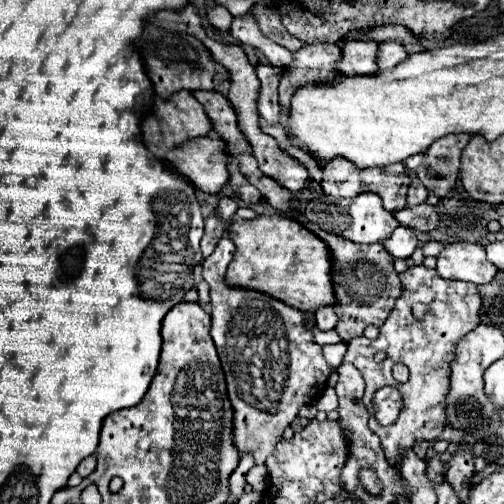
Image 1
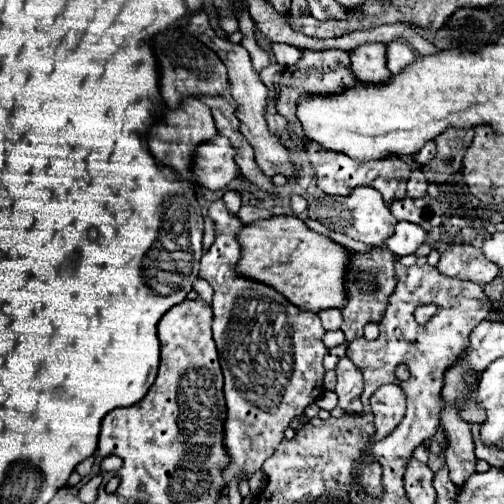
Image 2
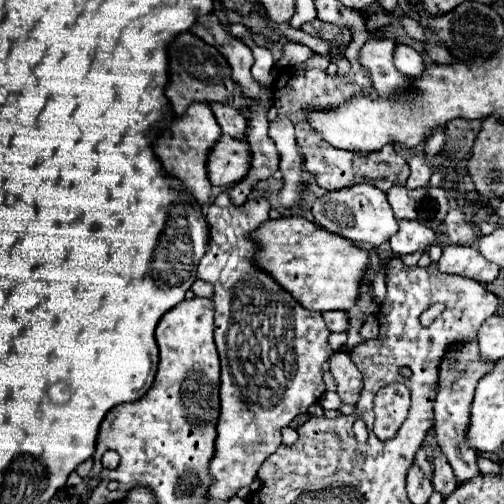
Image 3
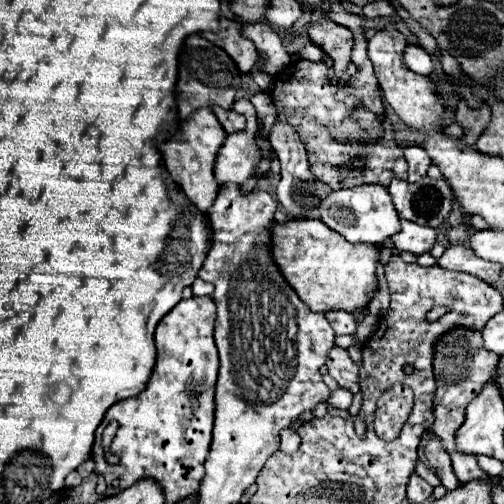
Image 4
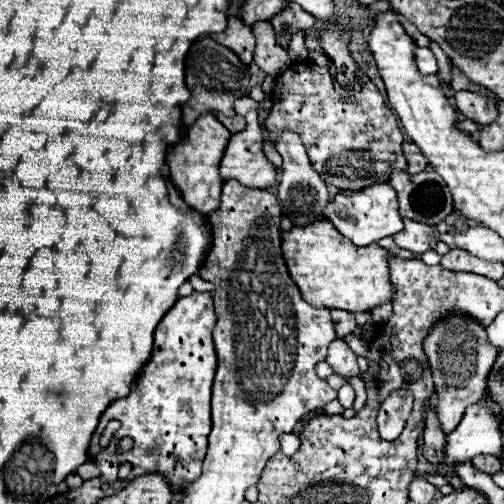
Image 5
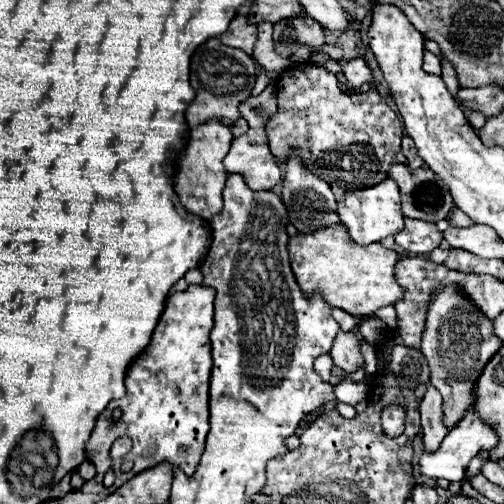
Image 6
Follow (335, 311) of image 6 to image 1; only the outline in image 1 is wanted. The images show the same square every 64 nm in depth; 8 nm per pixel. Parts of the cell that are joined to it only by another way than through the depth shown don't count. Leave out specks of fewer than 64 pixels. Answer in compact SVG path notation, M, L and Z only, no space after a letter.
M332 306L316 310L314 318L316 318L316 326L318 326L320 330L334 330L336 324L338 324L338 316L336 316L336 312L334 312Z

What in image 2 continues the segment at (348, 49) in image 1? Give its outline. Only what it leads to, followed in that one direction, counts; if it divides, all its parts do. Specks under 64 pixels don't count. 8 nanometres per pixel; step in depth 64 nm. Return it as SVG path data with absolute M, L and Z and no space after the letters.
M374 42L364 44L352 50L352 72L360 82L382 86L392 78L392 72L386 66L386 44Z

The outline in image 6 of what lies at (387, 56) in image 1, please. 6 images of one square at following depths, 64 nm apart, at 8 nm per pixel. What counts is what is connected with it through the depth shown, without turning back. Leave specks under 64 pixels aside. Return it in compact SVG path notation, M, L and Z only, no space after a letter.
M424 52L424 66L422 68L428 74L436 74L436 76L442 74L442 64L440 64L440 60L432 52Z

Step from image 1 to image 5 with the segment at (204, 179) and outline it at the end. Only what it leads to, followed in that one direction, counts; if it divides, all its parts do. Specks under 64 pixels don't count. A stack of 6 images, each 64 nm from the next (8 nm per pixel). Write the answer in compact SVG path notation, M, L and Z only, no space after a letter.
M242 96L240 100L236 100L234 110L240 116L246 118L246 128L244 128L244 132L232 134L232 138L228 142L228 148L224 152L222 164L220 164L220 176L224 180L236 178L236 180L240 180L240 184L244 184L248 188L254 188L254 190L266 190L266 188L274 186L276 184L276 174L278 174L274 164L264 154L264 136L262 136L262 128L260 128L260 120L258 120L260 108L262 108L262 104L252 100L250 96Z

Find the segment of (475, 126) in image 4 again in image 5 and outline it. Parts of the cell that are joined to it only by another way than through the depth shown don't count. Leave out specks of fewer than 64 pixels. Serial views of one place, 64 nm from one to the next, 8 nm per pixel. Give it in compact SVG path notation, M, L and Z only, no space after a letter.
M460 90L454 94L458 110L466 116L476 120L480 126L492 124L498 116L498 98L490 98L478 92L470 90Z

